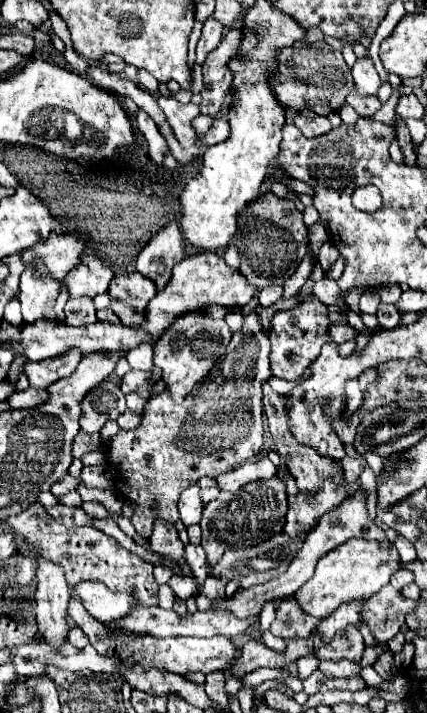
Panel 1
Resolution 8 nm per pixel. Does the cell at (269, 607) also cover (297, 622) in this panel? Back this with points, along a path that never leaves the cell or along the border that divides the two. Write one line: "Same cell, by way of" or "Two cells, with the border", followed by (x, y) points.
Two cells, with the border (269, 630), (273, 621), (277, 618), (277, 615), (275, 613), (275, 609), (277, 609), (277, 607)

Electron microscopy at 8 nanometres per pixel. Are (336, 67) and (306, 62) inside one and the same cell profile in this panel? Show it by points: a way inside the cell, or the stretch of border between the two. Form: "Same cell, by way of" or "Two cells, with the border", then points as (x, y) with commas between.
Same cell, by way of (309, 55)

